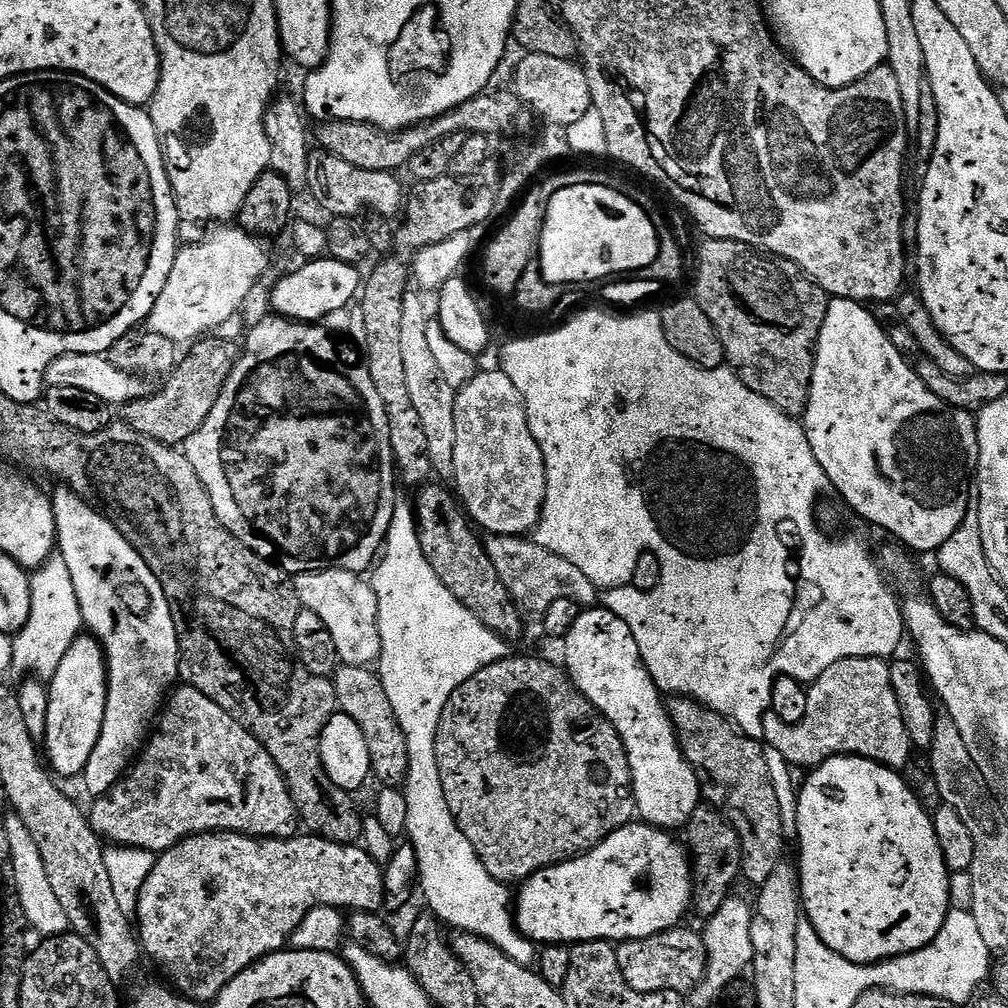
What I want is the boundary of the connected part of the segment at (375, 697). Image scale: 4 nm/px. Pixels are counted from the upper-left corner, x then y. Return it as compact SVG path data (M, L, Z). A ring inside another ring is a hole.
M340 666L334 673L334 683L339 711L345 716L352 716L366 734L372 758L372 772L388 780L384 782L403 781L408 774L408 742L394 714L394 706L390 706L390 698L379 675L368 666Z

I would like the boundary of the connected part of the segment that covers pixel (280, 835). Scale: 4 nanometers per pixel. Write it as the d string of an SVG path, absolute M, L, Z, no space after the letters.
M177 687L167 697L158 727L131 771L111 792L95 801L92 812L90 808L97 834L105 841L112 840L108 842L113 845L141 848L153 854L163 854L188 836L204 832L237 832L262 840L286 840L297 835L302 824L300 813L271 754L218 702L206 698L197 688L184 687Z

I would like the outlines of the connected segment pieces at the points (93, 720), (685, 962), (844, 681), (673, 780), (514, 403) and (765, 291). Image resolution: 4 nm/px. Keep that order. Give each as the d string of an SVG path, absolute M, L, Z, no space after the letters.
M81 634L66 652L66 658L62 658L62 666L52 675L48 689L46 756L57 777L79 777L90 762L90 754L94 754L94 746L98 746L102 722L106 718L108 681L108 661L100 641L91 634Z
M685 926L671 928L668 932L654 934L650 938L641 940L626 940L616 944L618 964L626 982L634 986L639 992L679 992L688 994L693 988L699 986L707 970L707 950L704 945L704 937L699 931L691 932Z
M859 656L838 662L834 669L836 681L833 684L819 685L820 709L815 709L814 715L803 722L776 722L770 728L772 744L792 764L811 770L821 767L833 758L848 758L861 756L877 760L888 768L904 770L912 760L914 745L908 729L908 720L904 716L904 707L892 681L892 664L883 656Z
M592 606L582 612L562 645L568 651L566 671L572 683L623 738L632 766L632 789L639 819L656 828L683 829L694 810L701 807L702 780L684 755L666 700L664 704L661 689L644 664L630 626L609 608Z
M480 370L469 384L456 394L456 445L454 481L473 525L493 536L524 536L545 515L548 498L548 462L534 438L528 421L524 395L503 370Z
M737 240L703 241L700 248L700 273L696 276L696 292L708 316L716 323L716 328L724 337L726 352L740 363L739 371L748 387L755 388L766 400L784 409L796 418L807 412L812 398L812 372L816 369L816 344L820 341L820 331L826 322L828 306L812 306L814 296L824 293L824 289L803 272L799 264L781 256L771 255L751 244Z

